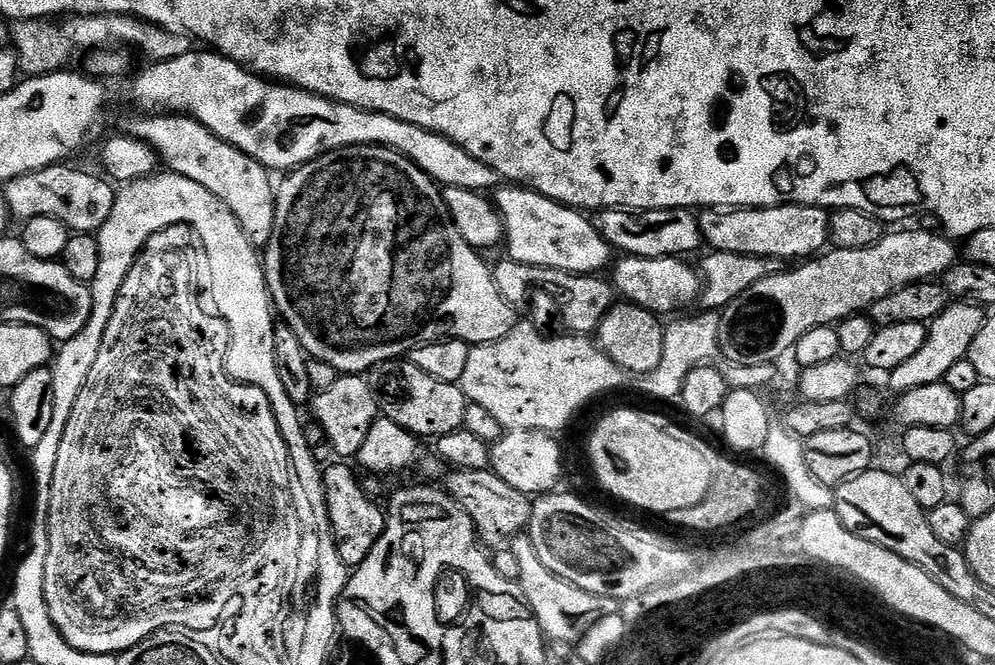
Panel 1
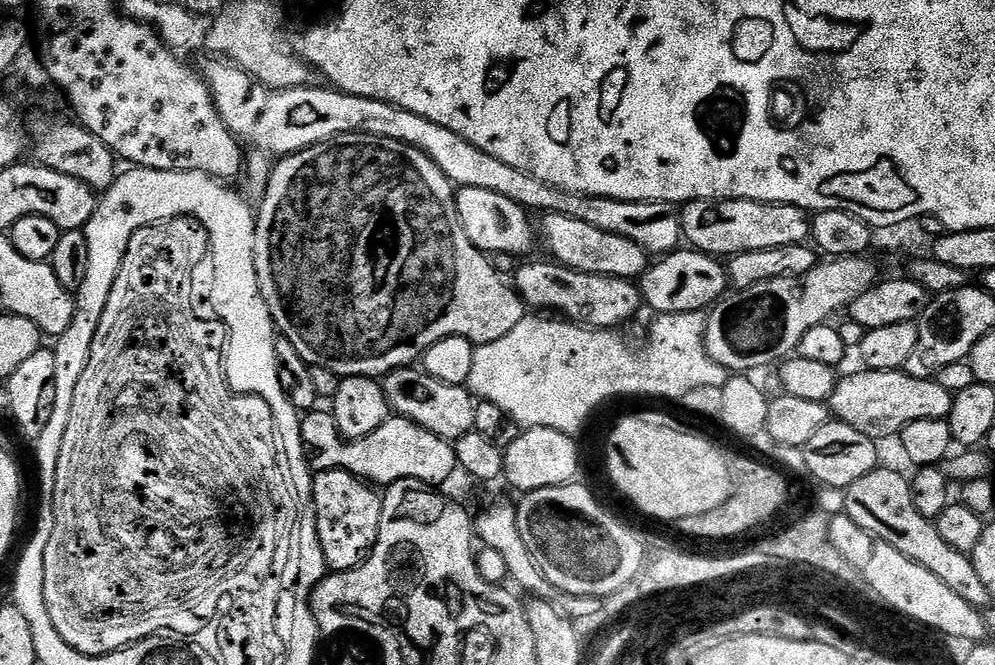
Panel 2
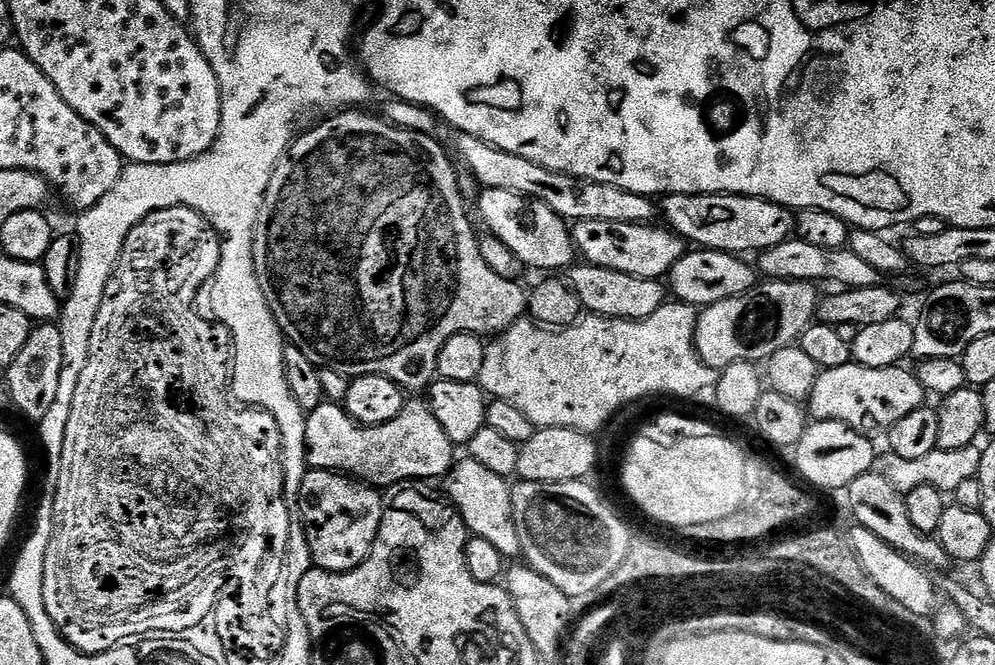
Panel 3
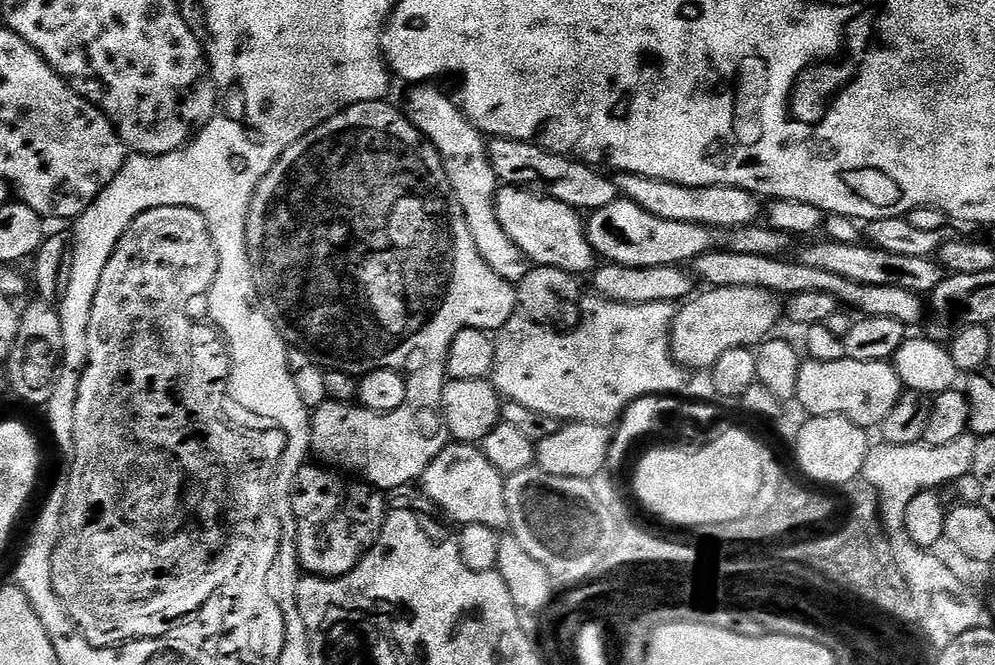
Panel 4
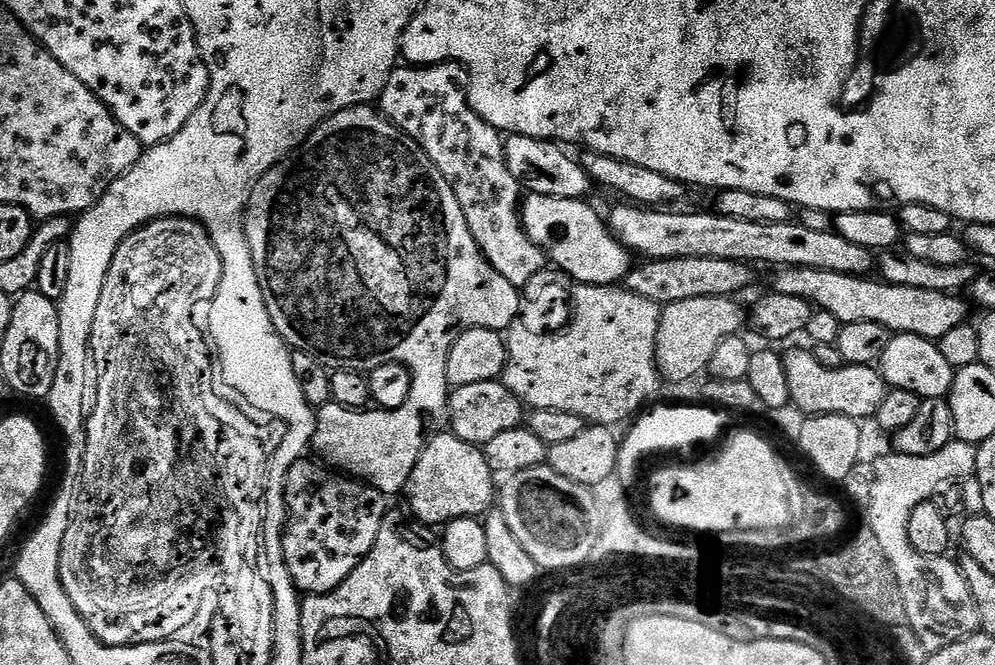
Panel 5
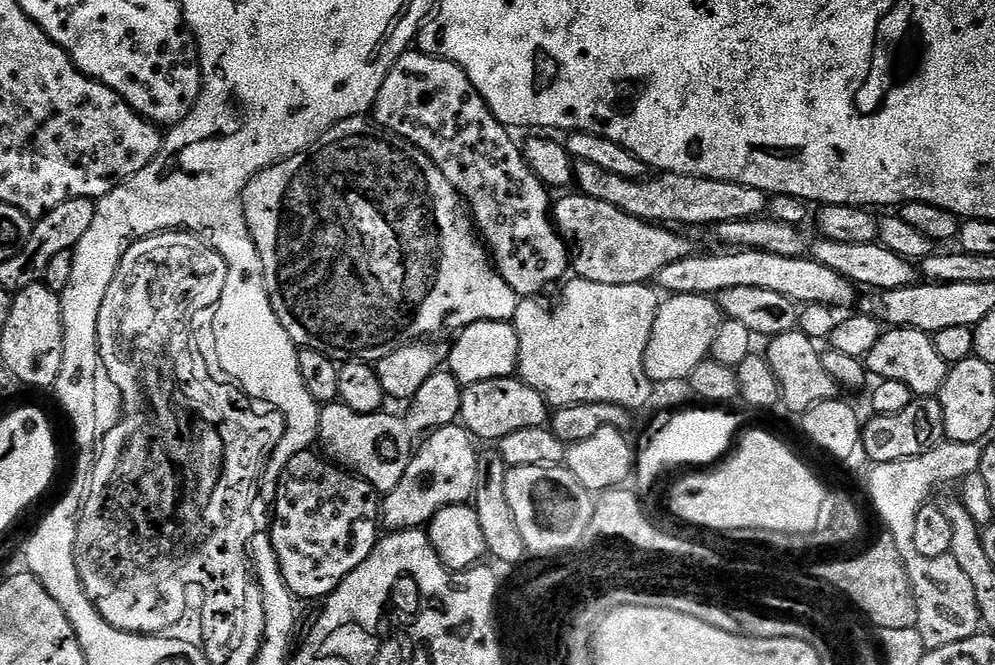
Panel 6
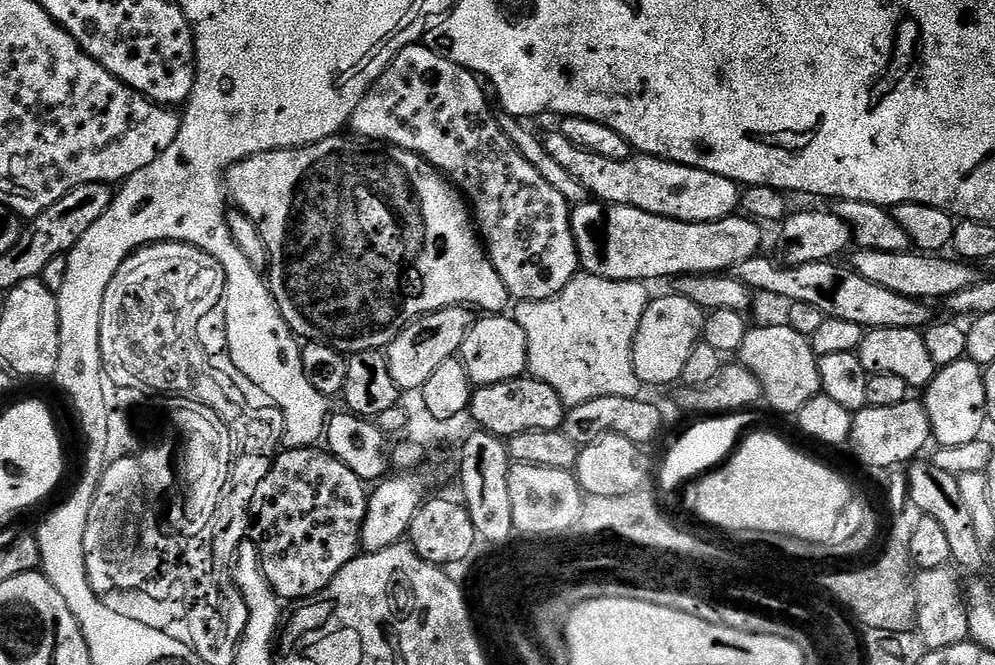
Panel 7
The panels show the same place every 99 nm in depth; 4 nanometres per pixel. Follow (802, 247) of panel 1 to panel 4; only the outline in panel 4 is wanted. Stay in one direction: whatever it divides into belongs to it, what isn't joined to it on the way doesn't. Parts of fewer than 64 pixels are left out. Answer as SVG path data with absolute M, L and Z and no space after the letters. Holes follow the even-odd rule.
M629 172L615 173L614 179L616 191L623 199L642 206L642 210L646 210L646 214L654 214L654 218L666 218L666 222L688 222L707 228L751 228L762 216L761 201L741 188L724 188L721 184L691 188Z

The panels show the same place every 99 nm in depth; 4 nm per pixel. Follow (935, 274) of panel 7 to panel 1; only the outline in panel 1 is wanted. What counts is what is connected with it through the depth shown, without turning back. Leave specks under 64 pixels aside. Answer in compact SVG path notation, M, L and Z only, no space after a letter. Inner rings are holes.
M523 186L497 187L494 203L496 211L504 220L504 240L508 244L507 255L511 259L526 266L542 266L579 276L603 273L603 268L607 269L613 263L612 245L600 237L595 223L589 217L587 220L583 211L559 204L541 192Z

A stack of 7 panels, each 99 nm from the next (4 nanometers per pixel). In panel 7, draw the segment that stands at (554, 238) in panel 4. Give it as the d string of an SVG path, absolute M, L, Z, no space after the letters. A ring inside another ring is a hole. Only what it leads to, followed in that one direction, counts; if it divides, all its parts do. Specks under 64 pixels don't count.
M585 202L571 209L572 233L576 249L580 255L583 271L598 278L611 280L638 280L653 282L678 276L702 276L705 274L724 274L734 270L742 262L761 251L760 243L764 236L761 225L743 214L727 216L718 222L678 222L662 218L658 214L646 214L646 210L634 210L634 206L618 206Z

